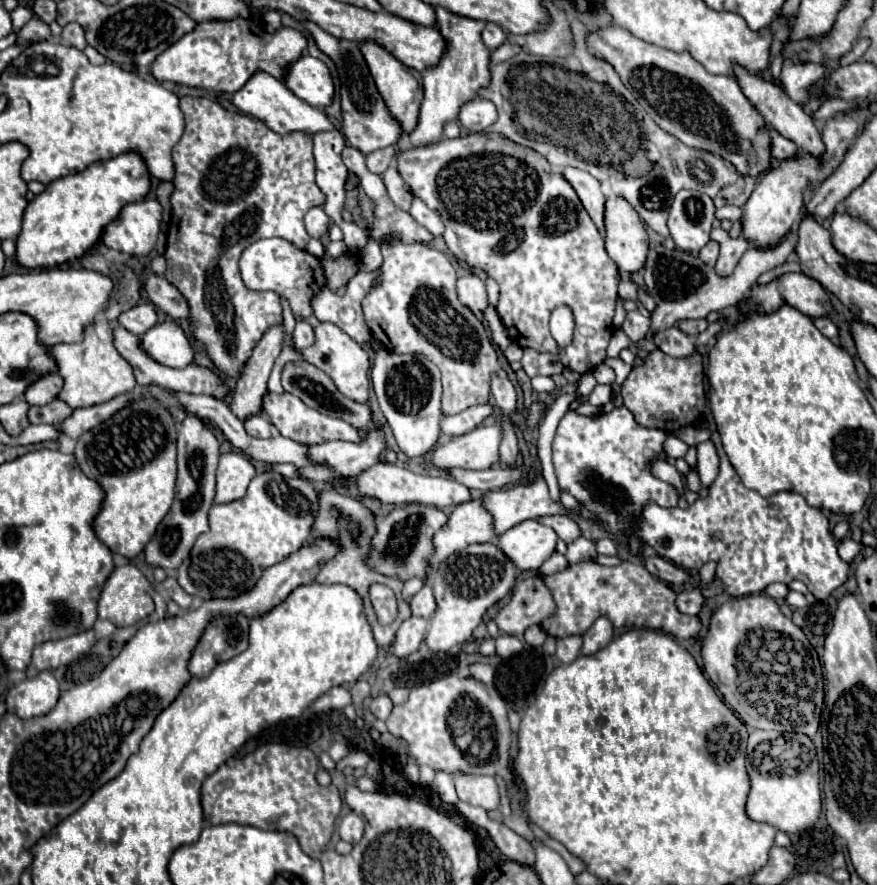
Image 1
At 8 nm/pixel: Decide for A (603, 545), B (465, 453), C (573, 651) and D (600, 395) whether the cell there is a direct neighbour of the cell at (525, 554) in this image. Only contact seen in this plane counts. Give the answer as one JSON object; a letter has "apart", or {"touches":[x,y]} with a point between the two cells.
{"A":"apart","B":"apart","C":"apart","D":"apart"}

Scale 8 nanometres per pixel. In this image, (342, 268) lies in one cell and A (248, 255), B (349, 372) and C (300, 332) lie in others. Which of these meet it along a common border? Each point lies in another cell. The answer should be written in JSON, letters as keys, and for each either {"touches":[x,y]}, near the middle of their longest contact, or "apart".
{"A":{"touches":[323,271]},"B":"apart","C":"apart"}

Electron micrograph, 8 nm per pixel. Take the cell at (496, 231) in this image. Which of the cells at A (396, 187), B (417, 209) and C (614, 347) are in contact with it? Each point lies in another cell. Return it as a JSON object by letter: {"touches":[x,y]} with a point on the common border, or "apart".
{"A":{"touches":[403,180]},"B":{"touches":[429,208]},"C":{"touches":[608,343]}}

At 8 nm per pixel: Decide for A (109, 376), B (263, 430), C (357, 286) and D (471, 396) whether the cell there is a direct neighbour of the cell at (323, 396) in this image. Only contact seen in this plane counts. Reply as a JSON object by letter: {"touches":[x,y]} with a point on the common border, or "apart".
{"A":"apart","B":"apart","C":"apart","D":"apart"}

